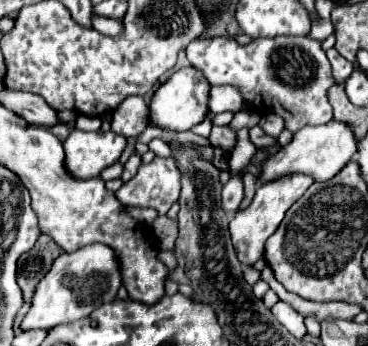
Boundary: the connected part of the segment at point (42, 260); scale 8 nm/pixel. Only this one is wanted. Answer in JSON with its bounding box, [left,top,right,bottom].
[17,234,63,302]

